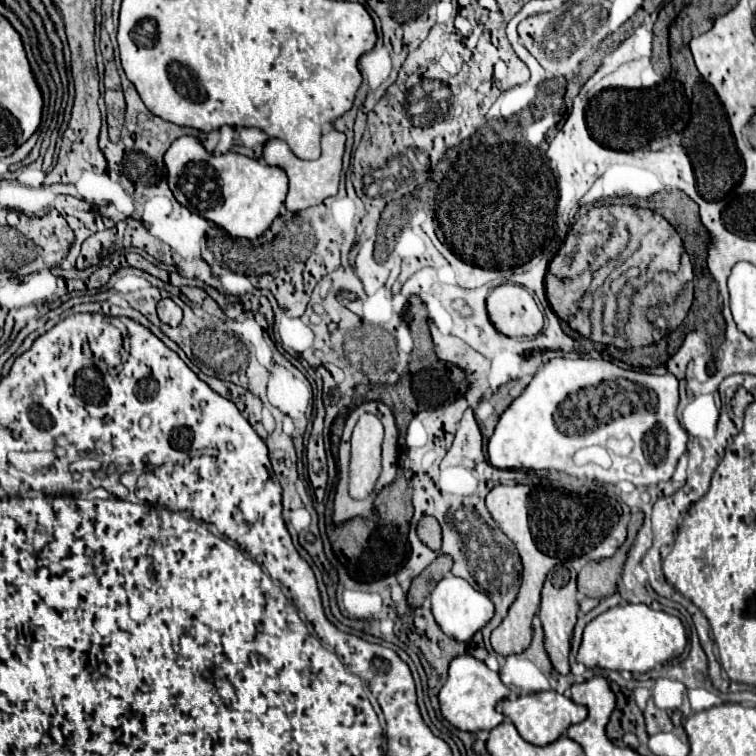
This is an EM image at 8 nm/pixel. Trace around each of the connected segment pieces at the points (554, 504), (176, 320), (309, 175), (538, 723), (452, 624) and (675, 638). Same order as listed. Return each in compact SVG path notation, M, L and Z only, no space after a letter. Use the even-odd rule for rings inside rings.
M497 485L487 493L487 509L501 531L515 543L523 563L517 599L503 623L491 633L493 651L507 657L531 645L531 619L539 607L541 587L549 569L565 557L575 555L583 555L589 561L611 557L625 541L627 525L621 519L621 505L603 493L579 495L543 485Z
M163 299L163 301L159 301L159 305L157 305L157 313L159 313L159 319L163 321L163 323L167 323L167 325L171 325L171 327L175 327L175 325L179 325L181 323L181 309L171 301L171 299Z
M335 129L323 133L323 137L321 137L321 157L317 161L297 159L289 151L289 147L283 141L279 141L279 139L269 139L265 143L263 159L267 161L267 165L281 167L287 173L287 177L289 177L289 193L287 193L287 199L285 199L285 207L289 211L297 213L297 211L303 211L307 207L315 207L315 205L321 205L323 199L327 199L331 195L337 195L343 151L345 151L345 135L335 131Z
M543 691L543 693L531 693L531 695L519 695L517 699L505 699L497 703L497 711L503 713L513 721L519 735L533 743L533 745L549 745L557 737L561 737L569 725L581 723L587 717L587 707L573 703L569 697L557 693L557 691Z
M447 573L433 589L431 593L431 611L435 615L437 625L441 627L441 631L457 641L469 641L479 629L483 629L491 617L493 617L493 603L491 599L477 591L475 587L471 587L465 579L455 577L453 573Z
M627 603L607 609L587 623L583 641L577 653L577 661L589 669L613 669L613 671L651 671L655 665L681 655L685 649L685 629L681 621L663 611L655 611L643 603Z

